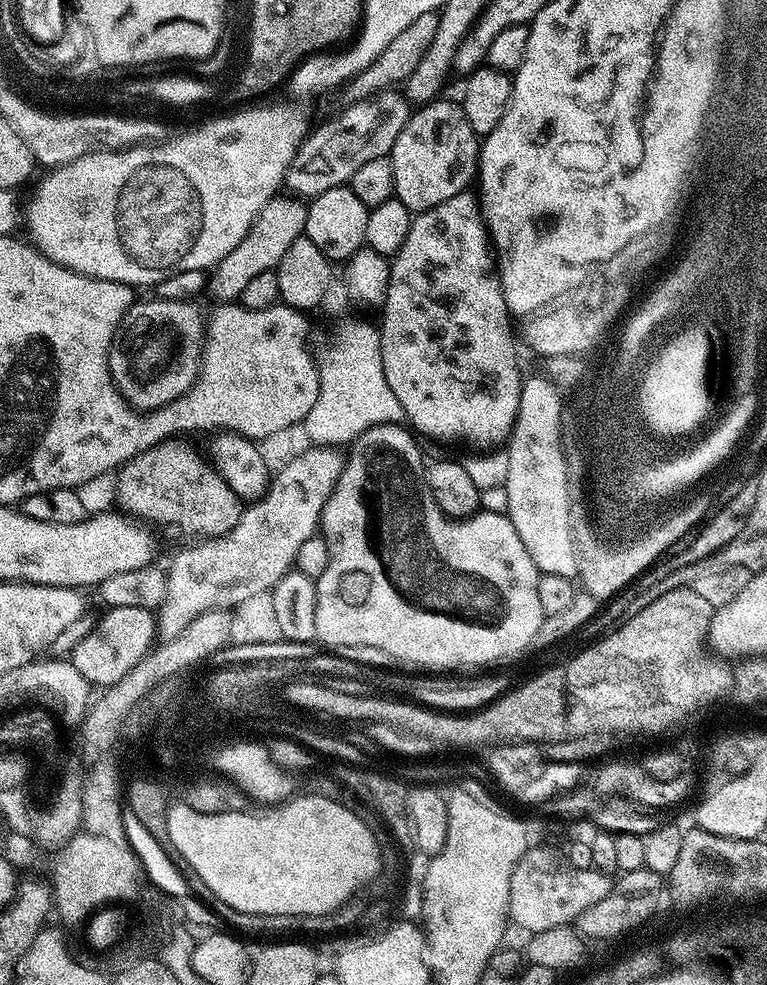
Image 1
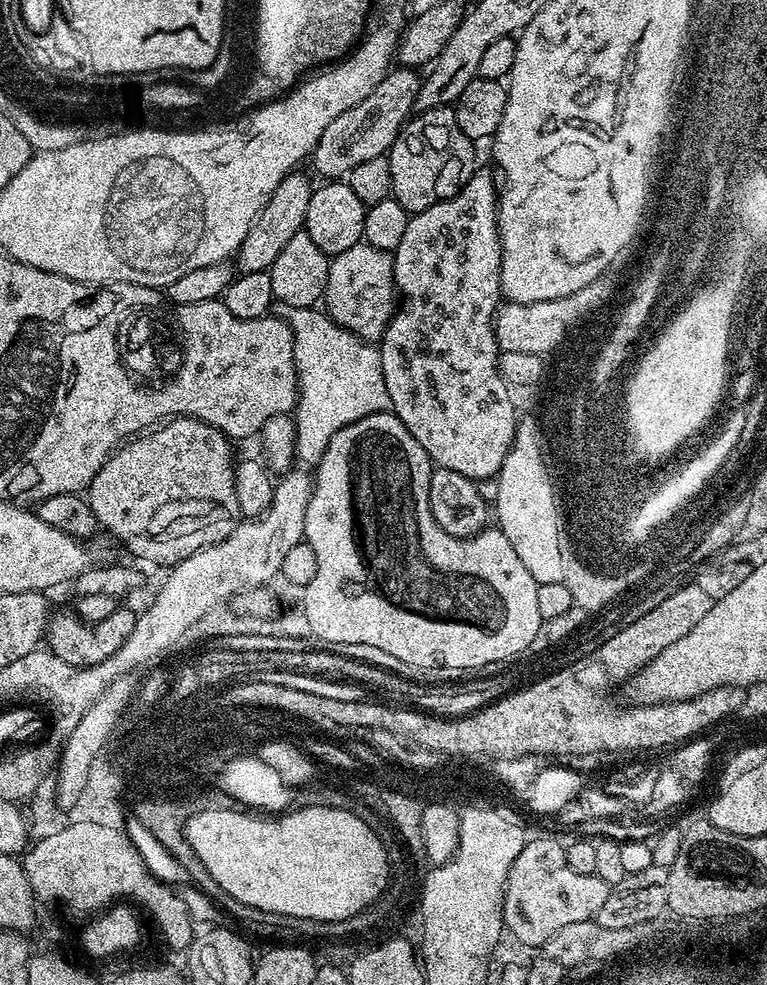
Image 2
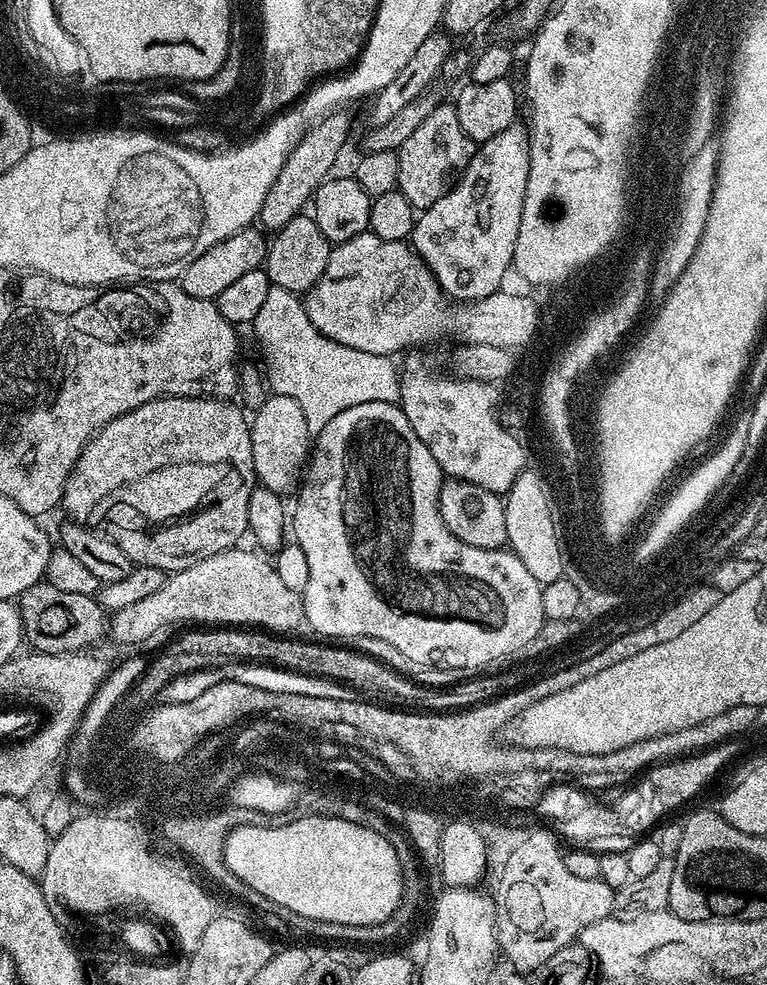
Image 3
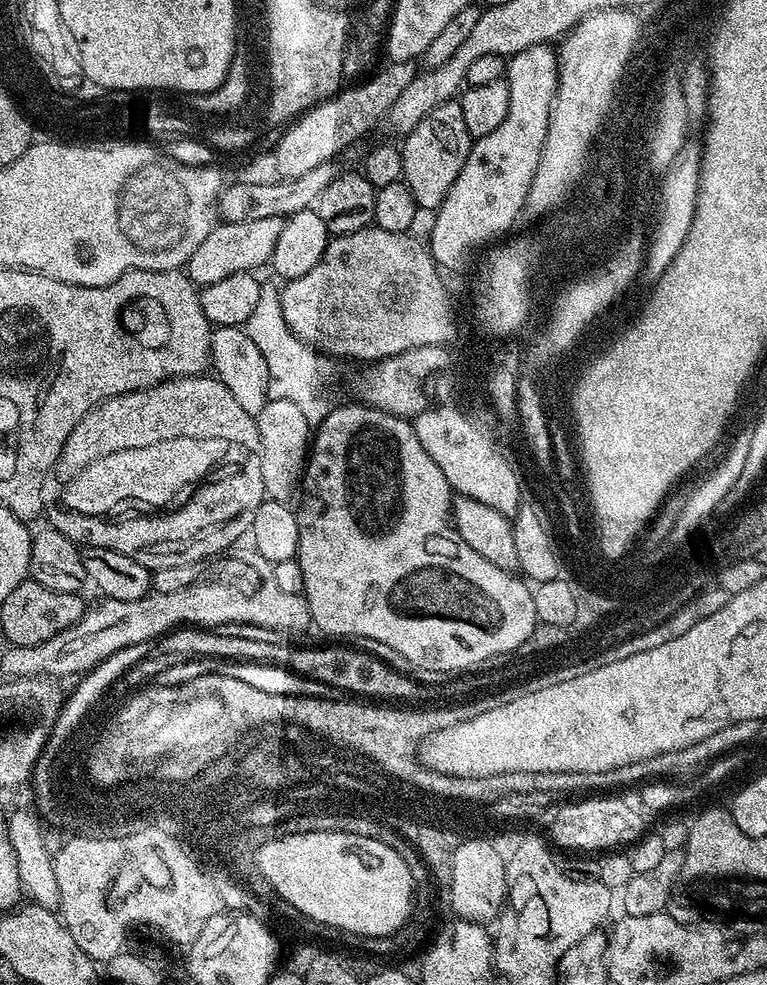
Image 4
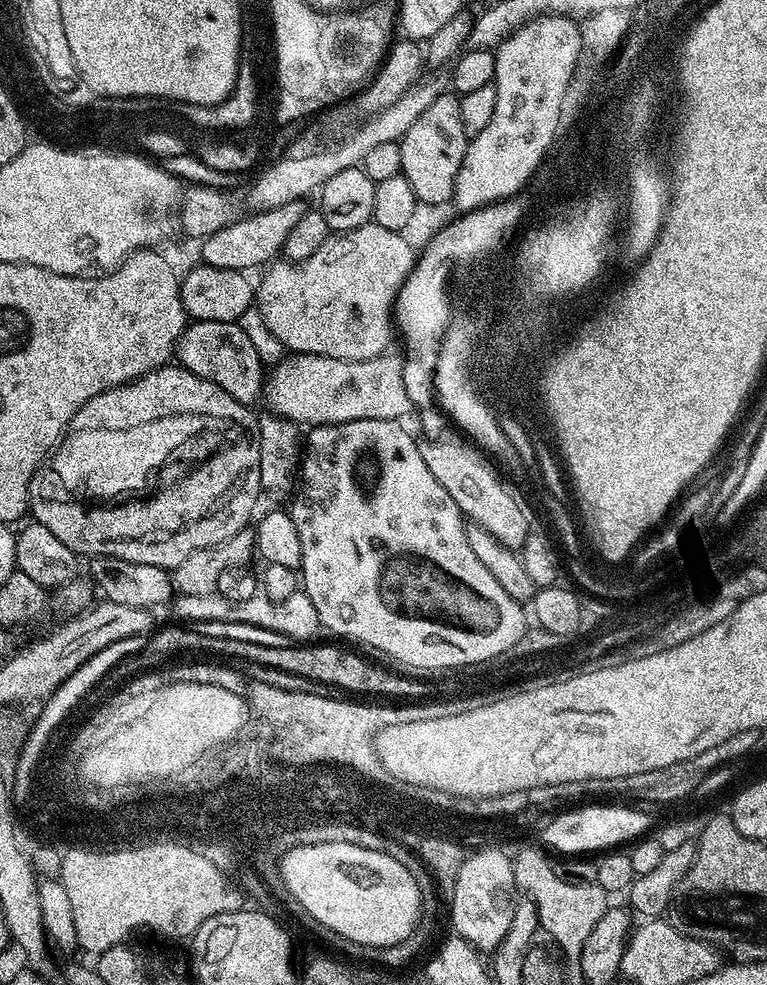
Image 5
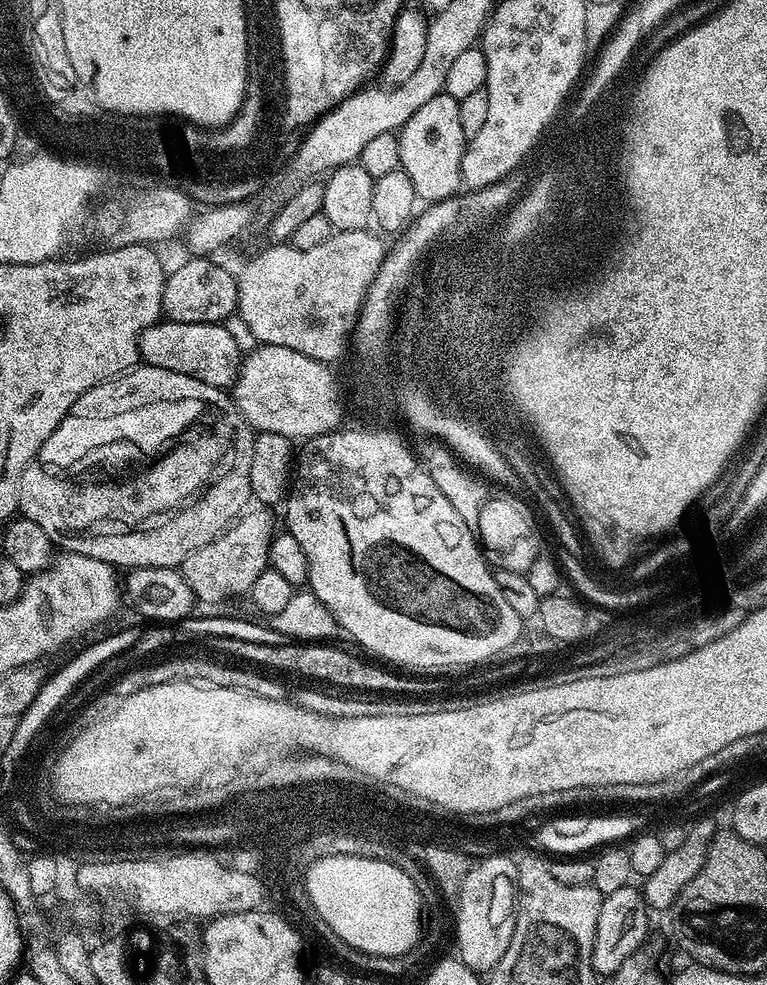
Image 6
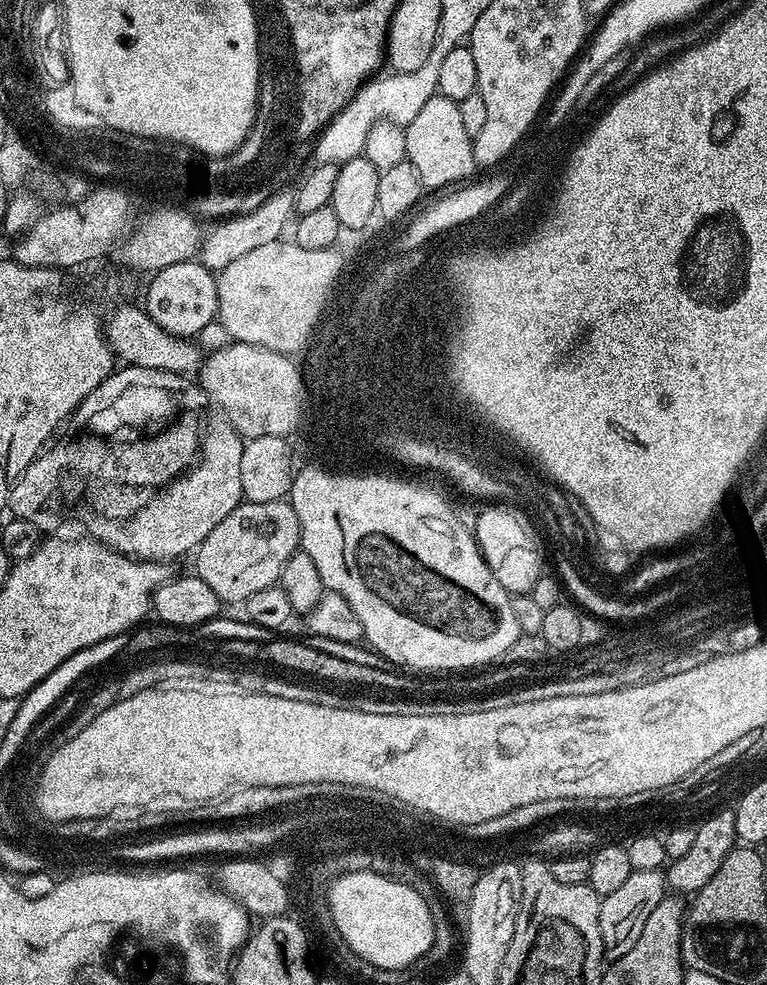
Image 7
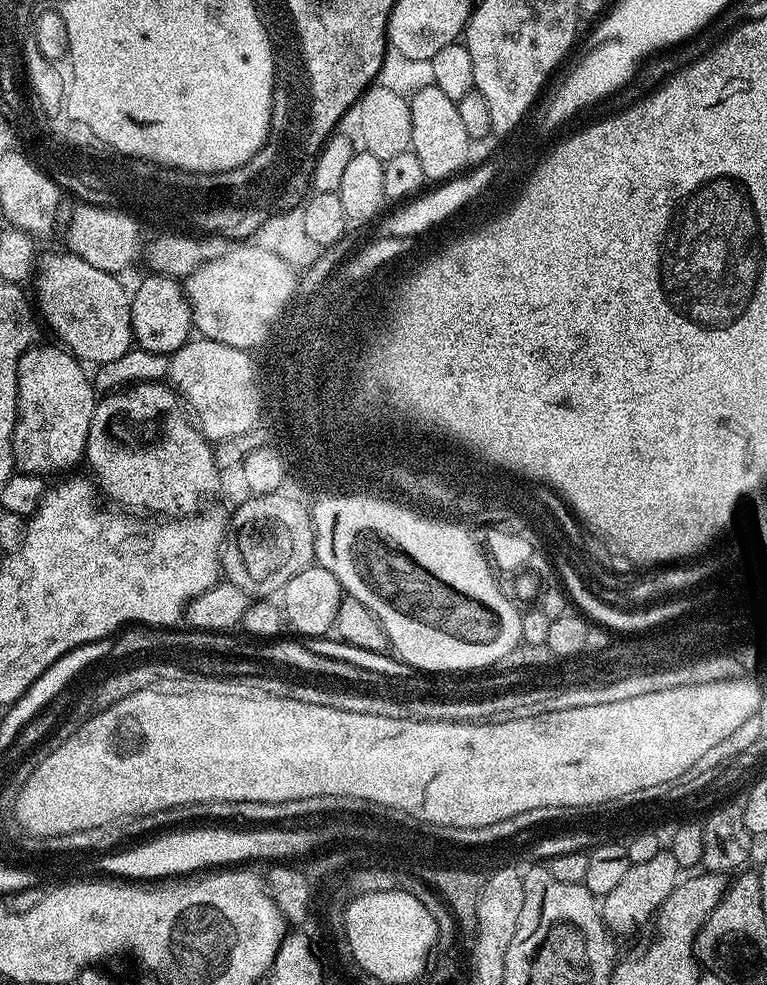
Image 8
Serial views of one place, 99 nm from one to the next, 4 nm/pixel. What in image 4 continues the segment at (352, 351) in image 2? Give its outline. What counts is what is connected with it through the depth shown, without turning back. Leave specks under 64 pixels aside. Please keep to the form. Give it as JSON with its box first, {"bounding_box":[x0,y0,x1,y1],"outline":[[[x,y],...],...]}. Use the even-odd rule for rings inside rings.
{"bounding_box":[246,283,336,426],"outline":[[[265,283],[261,287],[258,303],[254,306],[254,314],[250,314],[246,329],[266,358],[270,378],[269,400],[289,399],[302,410],[310,425],[319,426],[330,411],[328,387],[336,376],[336,368],[332,365],[335,363],[333,357],[317,352],[292,331],[280,305],[280,288],[277,285]]]}

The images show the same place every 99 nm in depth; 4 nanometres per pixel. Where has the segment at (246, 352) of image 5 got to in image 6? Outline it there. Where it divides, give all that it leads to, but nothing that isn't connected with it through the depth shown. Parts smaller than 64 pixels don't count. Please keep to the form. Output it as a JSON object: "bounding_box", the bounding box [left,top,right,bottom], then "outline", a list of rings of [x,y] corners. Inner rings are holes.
{"bounding_box":[140,320,242,389],"outline":[[[161,320],[140,335],[140,357],[147,364],[227,389],[236,381],[242,353],[223,323],[174,323]]]}

